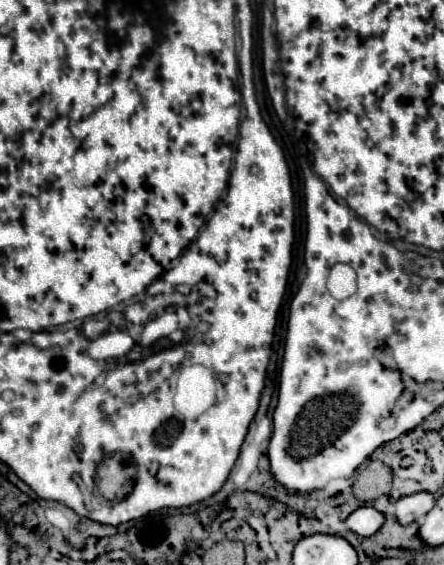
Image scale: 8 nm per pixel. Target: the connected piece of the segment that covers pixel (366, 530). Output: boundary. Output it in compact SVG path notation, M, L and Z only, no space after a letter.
M359 507L355 509L349 517L347 517L347 527L351 531L355 531L361 537L369 537L373 533L379 531L379 527L385 523L385 515L381 511L377 511L375 507Z

